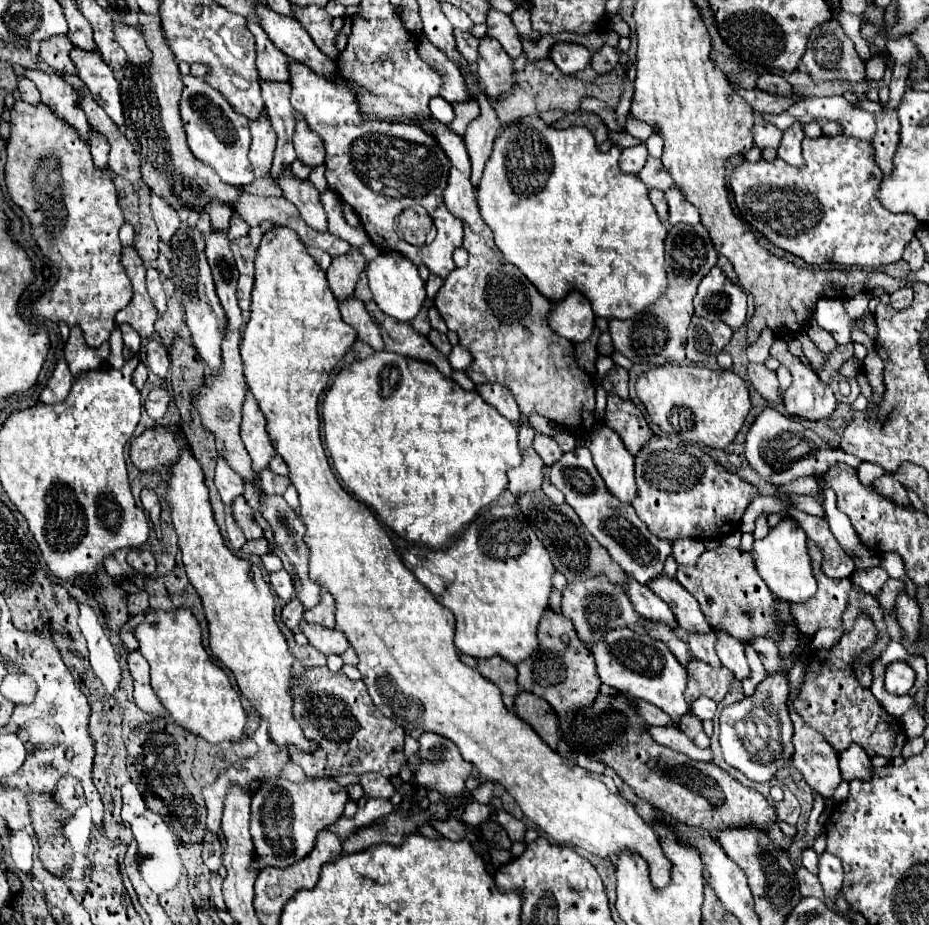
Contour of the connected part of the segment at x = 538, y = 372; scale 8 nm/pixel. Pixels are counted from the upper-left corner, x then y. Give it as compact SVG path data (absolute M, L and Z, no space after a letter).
M434 116L418 122L426 124L450 160L444 202L448 210L464 224L462 246L468 250L468 264L454 270L444 280L434 304L446 326L460 336L460 344L474 356L466 374L474 384L498 382L510 388L522 416L530 416L534 410L564 428L566 416L576 416L576 428L592 428L596 424L594 384L590 376L576 364L574 344L558 336L548 326L546 314L550 312L550 300L542 296L514 264L506 262L494 244L492 232L478 212L474 186L470 182L470 158L464 140L448 126L440 124Z

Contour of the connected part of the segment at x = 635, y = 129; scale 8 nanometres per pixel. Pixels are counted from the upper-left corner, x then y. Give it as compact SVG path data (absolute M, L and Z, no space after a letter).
M626 114L626 132L632 134L634 138L640 138L642 142L646 142L646 140L652 136L650 124L646 124L644 120L634 118L632 114Z

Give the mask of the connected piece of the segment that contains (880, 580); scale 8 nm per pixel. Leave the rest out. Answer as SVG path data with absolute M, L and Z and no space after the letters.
M876 566L872 572L856 572L854 576L854 582L872 596L878 594L878 590L884 586L886 580L888 580L888 574L882 566Z

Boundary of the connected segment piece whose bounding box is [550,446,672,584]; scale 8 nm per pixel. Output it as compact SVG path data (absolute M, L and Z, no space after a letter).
M580 446L572 452L566 452L552 466L550 480L560 492L564 492L566 502L574 508L588 532L592 532L592 536L610 552L610 556L620 564L626 574L634 576L640 584L648 584L662 574L664 562L672 554L672 542L658 540L646 528L646 524L638 520L630 504L620 504L620 500L614 500L614 496L610 496L610 490L606 488L604 480L596 474L596 466L588 448Z

